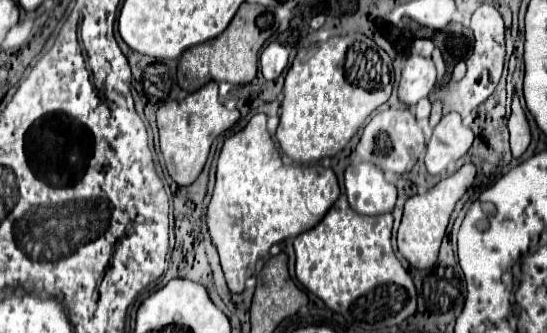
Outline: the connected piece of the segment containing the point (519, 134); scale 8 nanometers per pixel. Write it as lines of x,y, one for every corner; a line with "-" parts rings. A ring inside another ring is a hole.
517,97
513,99
513,111
509,117
509,133
511,133
511,155
513,159
519,159
531,143
531,133
529,133
529,123
525,119
525,113

